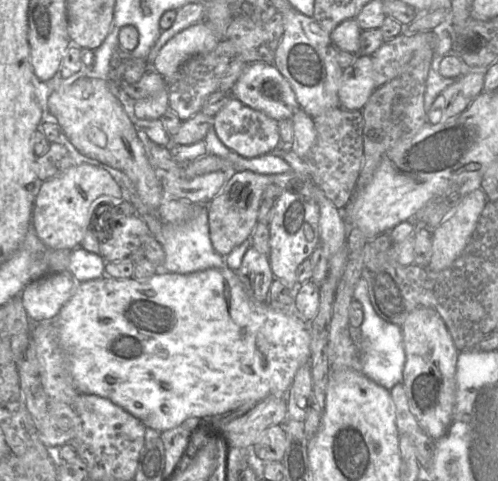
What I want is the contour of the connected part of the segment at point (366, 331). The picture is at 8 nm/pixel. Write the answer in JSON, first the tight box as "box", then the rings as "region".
{"box":[353,277,406,390],"region":[[[362,277],[357,282],[353,298],[362,305],[363,309],[364,319],[359,334],[364,341],[369,343],[368,349],[360,355],[360,370],[370,380],[387,390],[391,390],[396,384],[403,381],[406,355],[401,328],[386,322],[377,315],[369,299],[367,282]]]}

